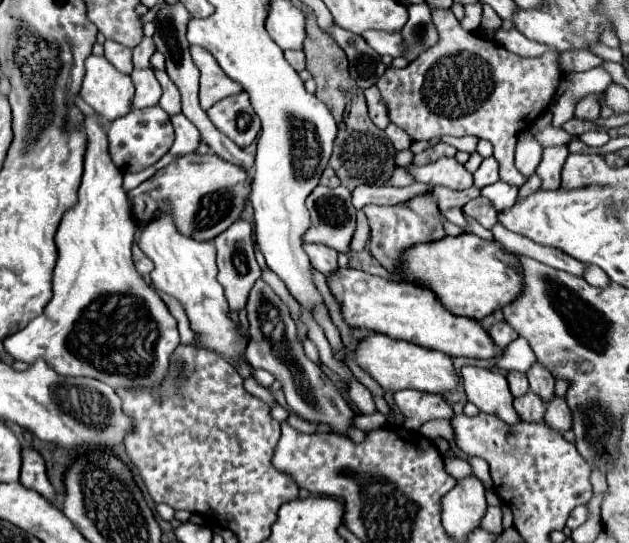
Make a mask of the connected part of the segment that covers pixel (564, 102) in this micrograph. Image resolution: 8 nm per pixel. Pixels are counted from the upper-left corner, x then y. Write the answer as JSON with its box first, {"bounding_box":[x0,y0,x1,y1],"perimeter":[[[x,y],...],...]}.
{"bounding_box":[550,67,612,127],"perimeter":[[[594,67],[584,73],[568,73],[558,87],[558,95],[550,107],[554,119],[554,127],[562,127],[568,119],[572,119],[572,109],[578,99],[588,93],[602,93],[612,83],[610,73],[604,67]]]}

